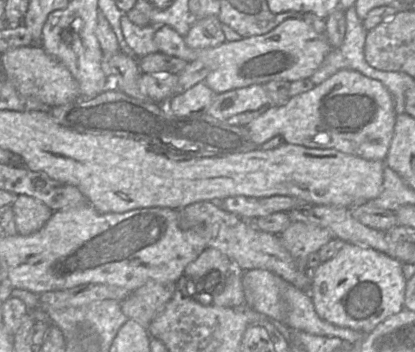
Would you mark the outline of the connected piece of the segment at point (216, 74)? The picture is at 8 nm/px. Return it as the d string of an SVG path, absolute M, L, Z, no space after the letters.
M296 18L284 20L268 33L245 37L239 41L225 41L215 47L191 48L185 43L184 37L168 25L159 27L153 39L158 52L181 58L188 63L200 60L207 64L210 72L203 81L216 94L274 80L293 82L310 78L333 49L326 34L317 33L308 23Z

